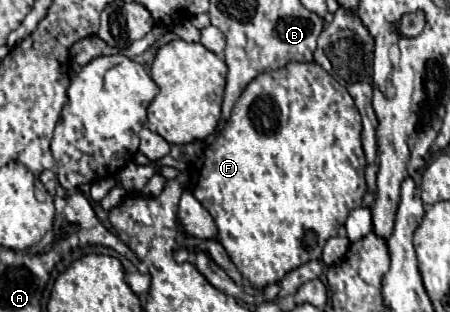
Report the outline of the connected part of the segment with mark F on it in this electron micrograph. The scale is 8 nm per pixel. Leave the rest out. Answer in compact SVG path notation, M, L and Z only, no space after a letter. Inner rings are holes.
M290 62L284 68L278 68L274 72L268 74L260 74L256 76L244 90L244 94L240 96L240 100L234 104L232 114L226 122L226 128L222 130L222 134L208 146L206 150L206 158L204 158L204 166L200 170L200 178L198 178L198 188L194 188L194 196L198 198L198 202L212 214L216 228L218 228L218 240L224 246L224 250L228 252L230 260L236 264L238 272L256 288L262 290L268 284L276 284L282 280L282 276L286 276L286 272L310 262L310 260L320 260L322 256L322 248L324 242L332 236L338 234L338 230L344 226L346 216L350 214L350 210L360 208L362 206L362 198L368 192L366 182L364 182L364 168L366 168L366 158L364 158L364 150L362 150L362 142L360 142L360 134L362 134L362 120L360 120L360 112L354 106L352 96L346 92L344 86L340 86L320 64L314 62Z

